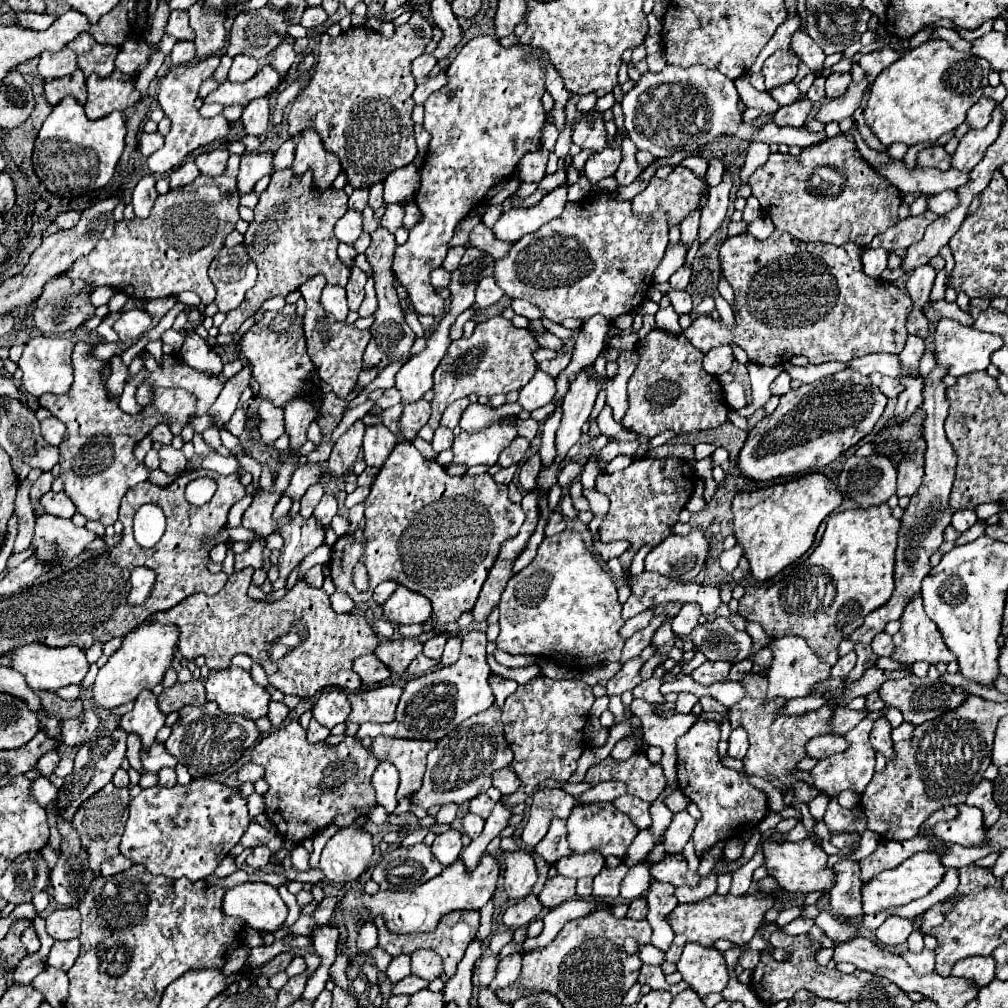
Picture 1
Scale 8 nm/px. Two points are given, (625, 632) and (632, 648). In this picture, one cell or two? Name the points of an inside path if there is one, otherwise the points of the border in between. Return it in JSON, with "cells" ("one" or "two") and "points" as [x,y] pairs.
{"cells":"two","points":[[625,640],[630,639],[634,633],[645,629],[653,617]]}

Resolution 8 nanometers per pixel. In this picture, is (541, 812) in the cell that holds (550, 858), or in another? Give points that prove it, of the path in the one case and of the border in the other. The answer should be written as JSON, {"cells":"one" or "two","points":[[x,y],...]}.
{"cells":"two","points":[[532,851],[534,850],[534,847],[545,837],[547,830],[550,828],[551,822],[555,818],[567,820]]}

